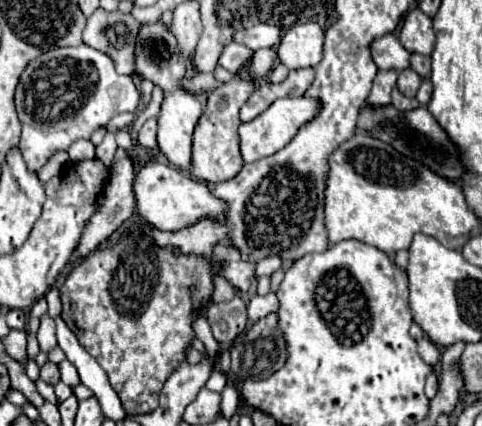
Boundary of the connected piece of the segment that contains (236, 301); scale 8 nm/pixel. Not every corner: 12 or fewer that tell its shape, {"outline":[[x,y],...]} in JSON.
{"outline":[[212,303],[208,323],[220,345],[244,333],[246,303]]}

